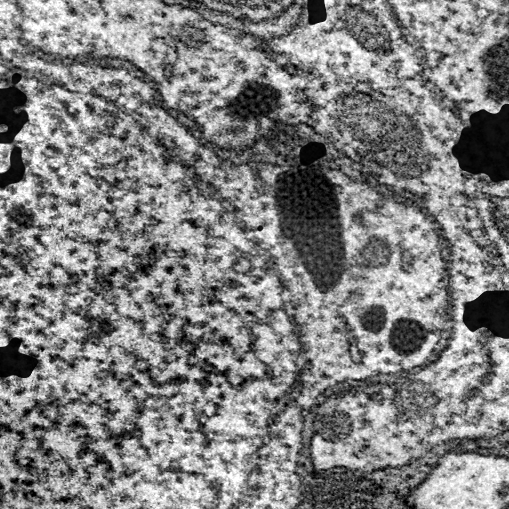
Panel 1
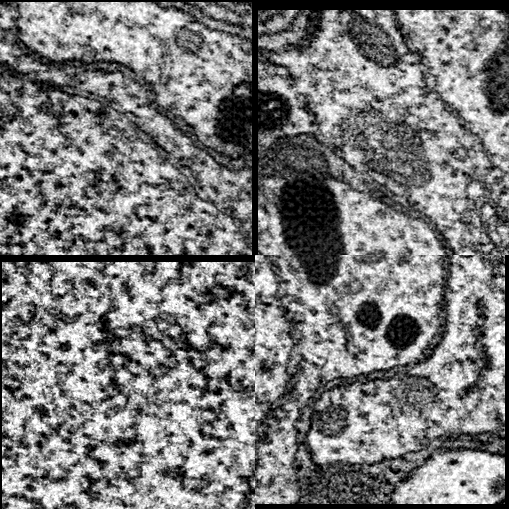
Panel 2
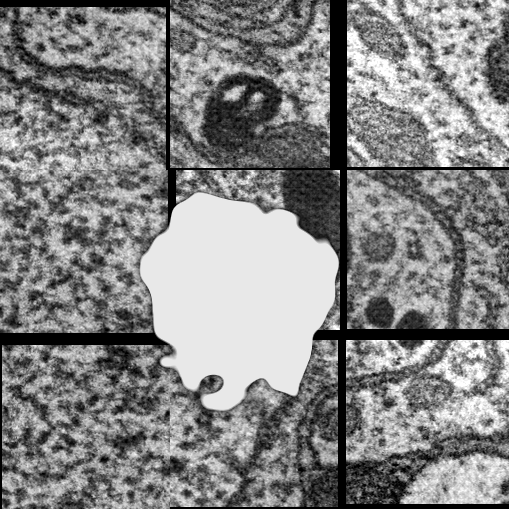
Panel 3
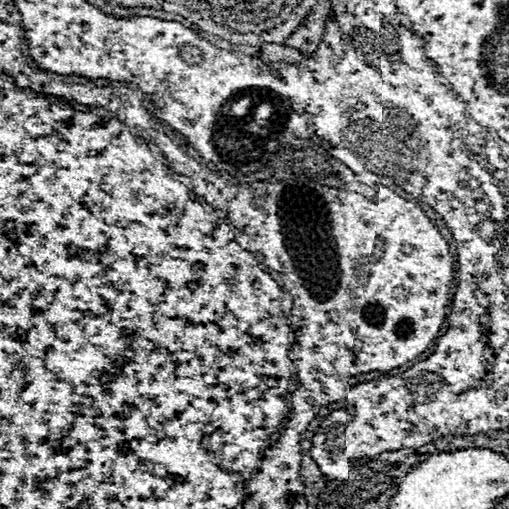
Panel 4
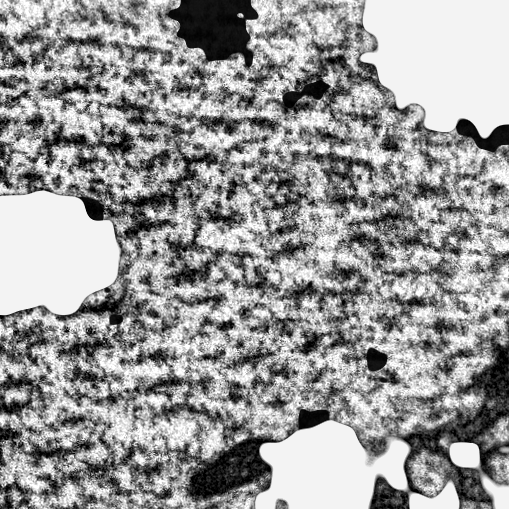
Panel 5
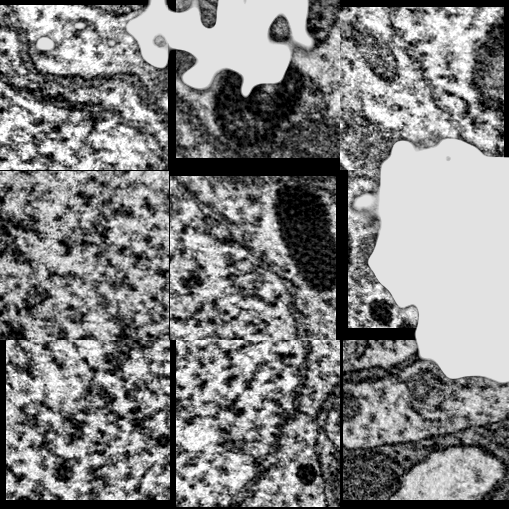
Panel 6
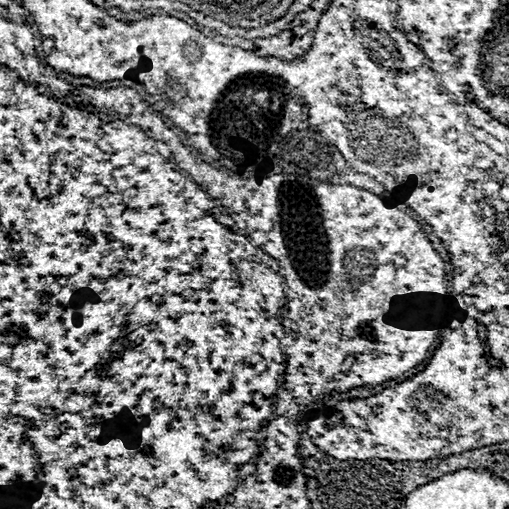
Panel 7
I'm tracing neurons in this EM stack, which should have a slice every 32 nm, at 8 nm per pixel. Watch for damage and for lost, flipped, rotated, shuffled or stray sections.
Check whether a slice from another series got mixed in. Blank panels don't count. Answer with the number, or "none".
5

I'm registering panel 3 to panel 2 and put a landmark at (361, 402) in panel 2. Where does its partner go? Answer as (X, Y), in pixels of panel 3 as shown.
(371, 402)

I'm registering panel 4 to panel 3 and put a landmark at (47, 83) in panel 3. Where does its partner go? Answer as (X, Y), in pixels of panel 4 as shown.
(50, 87)

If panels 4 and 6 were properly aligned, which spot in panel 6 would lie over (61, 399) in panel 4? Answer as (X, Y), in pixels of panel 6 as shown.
(72, 386)

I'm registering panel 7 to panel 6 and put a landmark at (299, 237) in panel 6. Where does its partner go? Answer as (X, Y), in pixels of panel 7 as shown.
(295, 230)

